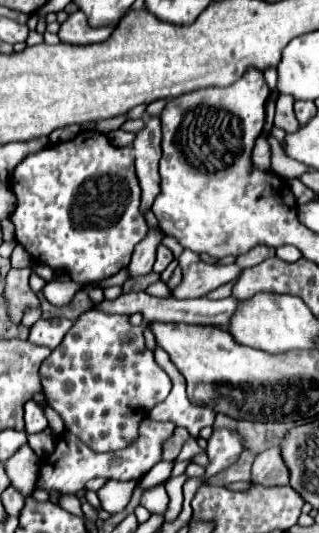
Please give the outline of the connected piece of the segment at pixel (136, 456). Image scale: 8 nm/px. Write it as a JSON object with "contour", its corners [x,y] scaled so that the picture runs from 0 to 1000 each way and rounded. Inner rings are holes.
{"contour":[[[448,790],[436,801],[436,827],[423,835],[404,835],[386,846],[354,846],[354,850],[298,850],[273,835],[260,835],[235,816],[197,812],[179,824],[166,854],[135,861],[122,899],[116,899],[116,917],[172,917],[191,925],[248,925],[279,899],[323,895],[323,899],[361,899],[361,902],[436,902],[448,891],[473,884],[486,869],[505,865],[511,850],[511,831],[542,816],[549,794],[498,794],[498,790]]]}

